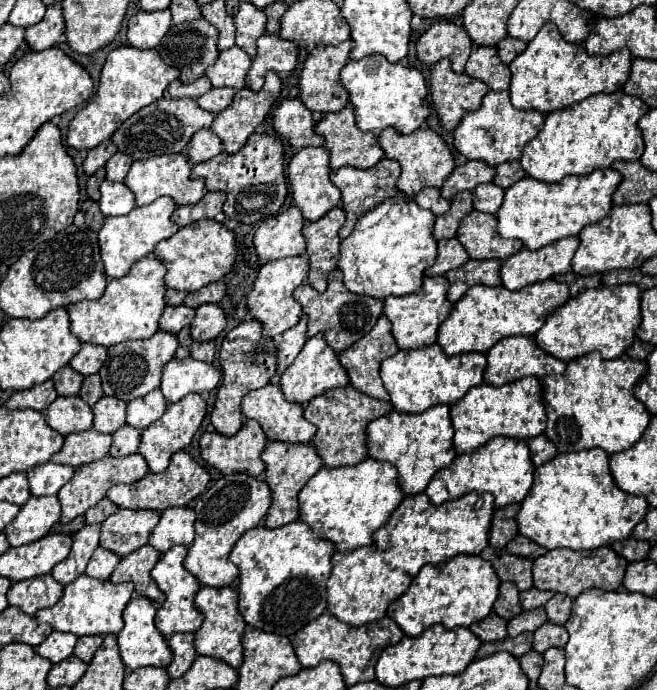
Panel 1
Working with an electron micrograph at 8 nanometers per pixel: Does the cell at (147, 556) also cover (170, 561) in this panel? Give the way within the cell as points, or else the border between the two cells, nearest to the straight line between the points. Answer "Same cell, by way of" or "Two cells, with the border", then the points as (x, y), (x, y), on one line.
Two cells, with the border (157, 608), (163, 605), (166, 596), (157, 586), (155, 580), (153, 580), (152, 571), (159, 563), (162, 555)

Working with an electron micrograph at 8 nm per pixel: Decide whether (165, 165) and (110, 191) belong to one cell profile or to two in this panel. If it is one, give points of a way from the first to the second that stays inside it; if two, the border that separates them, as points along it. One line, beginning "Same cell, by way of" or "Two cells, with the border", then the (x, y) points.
Two cells, with the border (125, 181), (125, 184), (127, 184), (127, 186), (133, 191), (133, 194), (135, 194), (136, 206)

